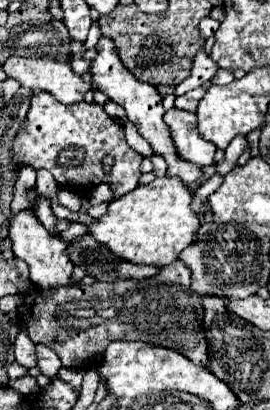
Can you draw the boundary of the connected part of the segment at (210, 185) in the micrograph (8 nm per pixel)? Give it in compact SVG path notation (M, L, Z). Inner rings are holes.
M215 174L215 176L211 176L199 190L197 190L197 194L193 196L193 208L197 210L197 214L199 214L199 218L201 218L201 224L203 224L203 210L201 210L201 200L205 200L209 194L213 194L219 186L221 186L221 182L223 182L223 174Z

